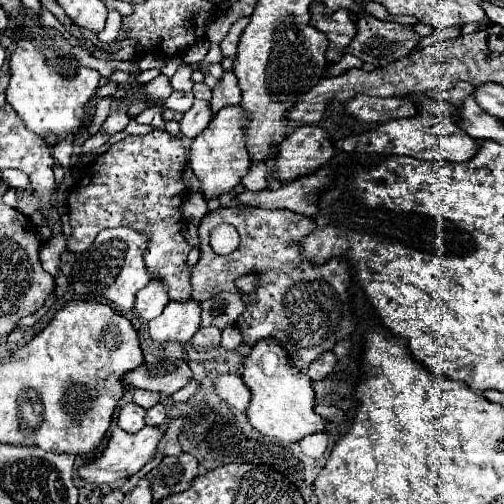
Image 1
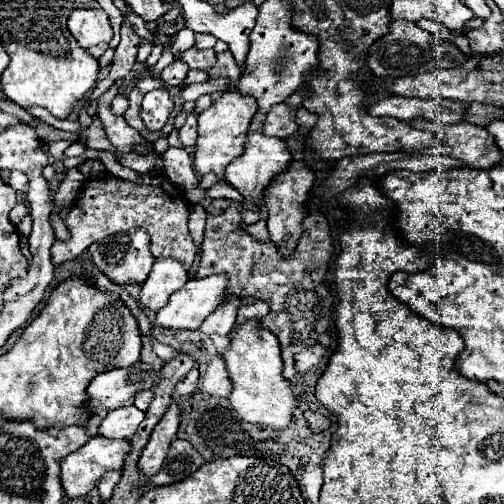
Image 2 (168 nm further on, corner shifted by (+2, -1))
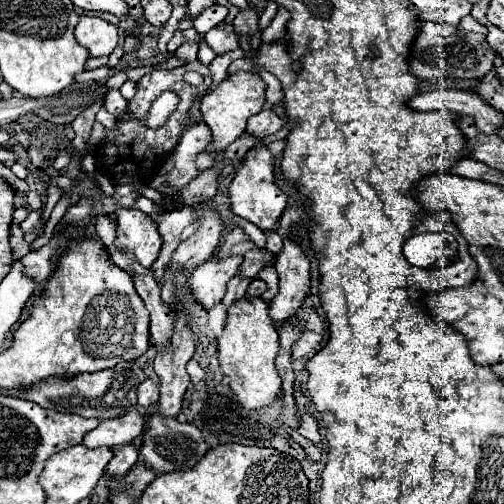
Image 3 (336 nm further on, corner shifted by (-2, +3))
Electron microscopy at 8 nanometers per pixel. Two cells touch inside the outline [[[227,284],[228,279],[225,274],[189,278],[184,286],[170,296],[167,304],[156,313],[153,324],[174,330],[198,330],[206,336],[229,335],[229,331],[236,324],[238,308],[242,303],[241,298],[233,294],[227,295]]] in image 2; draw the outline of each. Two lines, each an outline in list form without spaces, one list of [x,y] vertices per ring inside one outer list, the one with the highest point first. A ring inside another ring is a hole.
[[[212,274],[204,278],[193,277],[170,296],[167,304],[156,314],[153,324],[174,330],[198,330],[203,321],[213,313],[221,303],[224,303],[227,293],[228,279],[225,274]]]
[[[230,294],[198,328],[199,333],[209,336],[212,334],[229,335],[236,324],[238,308],[242,305],[241,298]]]

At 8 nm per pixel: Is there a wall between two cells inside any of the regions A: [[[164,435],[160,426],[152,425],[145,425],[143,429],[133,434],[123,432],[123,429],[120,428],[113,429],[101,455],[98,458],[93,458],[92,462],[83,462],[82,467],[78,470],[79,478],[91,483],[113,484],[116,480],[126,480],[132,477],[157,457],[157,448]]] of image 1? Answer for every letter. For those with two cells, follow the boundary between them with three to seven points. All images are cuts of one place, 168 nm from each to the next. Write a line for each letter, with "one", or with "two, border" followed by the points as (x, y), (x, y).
A: one

